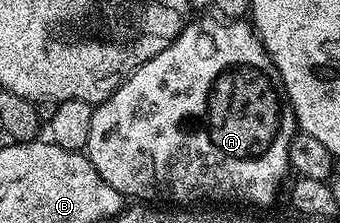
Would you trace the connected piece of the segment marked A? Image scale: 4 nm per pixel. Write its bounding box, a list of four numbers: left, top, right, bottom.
[84,16,296,207]

